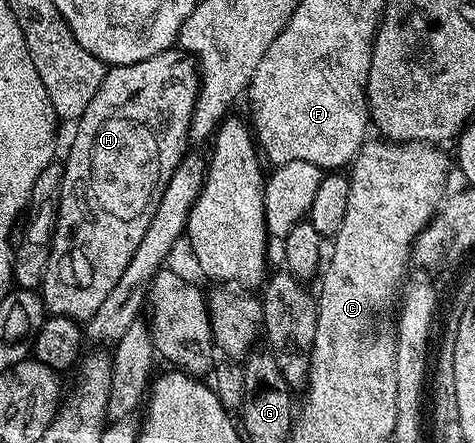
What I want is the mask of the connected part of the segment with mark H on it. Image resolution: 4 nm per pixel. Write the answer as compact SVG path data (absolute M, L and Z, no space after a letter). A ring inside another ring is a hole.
M181 49L161 51L156 57L148 57L148 61L140 61L136 65L110 67L107 70L100 89L96 89L96 97L92 97L92 101L88 101L88 109L84 109L84 113L76 120L75 127L78 128L74 131L70 152L67 153L66 159L64 158L62 192L58 195L58 217L54 225L54 237L50 241L48 265L42 274L40 288L42 301L46 304L47 312L50 315L63 315L69 319L89 321L96 313L96 309L100 309L100 304L108 298L108 293L112 293L112 289L116 289L116 281L120 281L124 269L128 269L128 265L132 261L132 253L136 253L136 245L140 245L144 233L148 233L148 225L154 216L155 205L162 200L172 173L176 173L177 167L187 154L186 143L191 142L190 122L194 116L199 82L197 62Z

